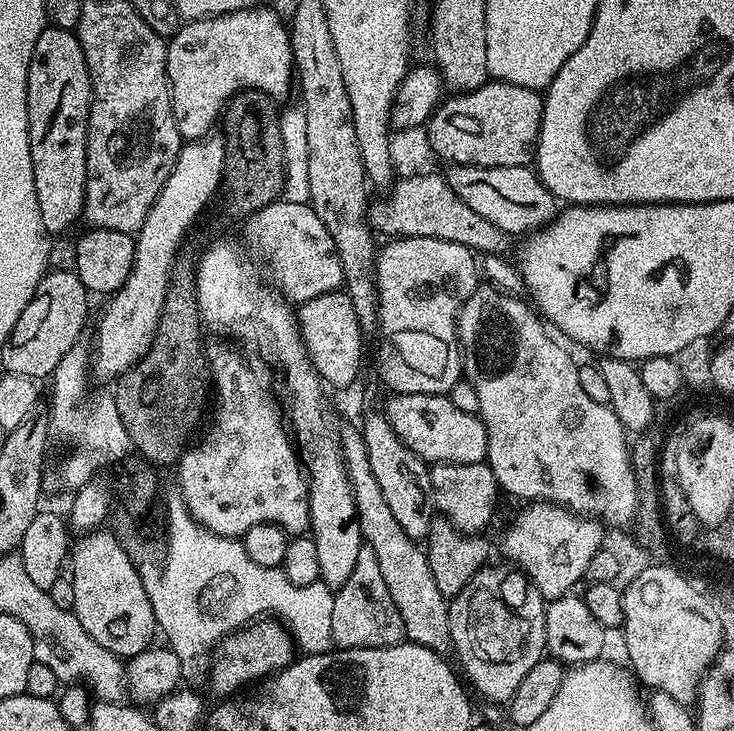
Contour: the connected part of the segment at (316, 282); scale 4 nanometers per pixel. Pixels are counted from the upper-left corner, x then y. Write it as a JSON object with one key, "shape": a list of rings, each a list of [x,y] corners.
{"shape":[[[281,198],[247,217],[245,224],[248,225],[244,228],[243,243],[247,251],[276,275],[271,287],[289,305],[305,304],[310,298],[337,291],[343,285],[344,271],[334,238],[330,238],[330,230],[322,226],[322,218],[318,218],[311,203],[299,204]]]}

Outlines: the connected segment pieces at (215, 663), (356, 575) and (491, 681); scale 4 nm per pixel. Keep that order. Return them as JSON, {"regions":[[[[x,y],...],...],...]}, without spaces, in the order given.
{"regions":[[[[275,618],[253,620],[251,624],[238,628],[224,637],[210,652],[210,663],[206,677],[206,688],[216,698],[237,695],[241,690],[280,672],[291,664],[298,649],[292,639],[292,633]]],[[[365,544],[358,550],[358,558],[354,562],[354,571],[342,587],[335,589],[334,610],[330,617],[330,634],[332,643],[337,649],[342,648],[389,648],[395,644],[405,643],[402,614],[398,614],[398,606],[394,606],[394,598],[390,598],[390,590],[386,590],[386,582],[382,579],[382,569],[378,567],[378,558],[374,550]]],[[[508,562],[489,563],[478,569],[474,578],[457,596],[451,597],[450,638],[452,652],[468,675],[467,683],[477,688],[496,706],[514,698],[522,678],[545,655],[544,610],[546,601],[531,580]]]]}

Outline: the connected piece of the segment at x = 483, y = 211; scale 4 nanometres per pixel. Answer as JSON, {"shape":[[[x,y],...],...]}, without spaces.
{"shape":[[[454,164],[447,169],[446,179],[451,190],[486,222],[492,222],[498,230],[523,237],[545,224],[551,224],[558,211],[558,201],[552,191],[541,182],[531,167],[518,166],[474,166]]]}

